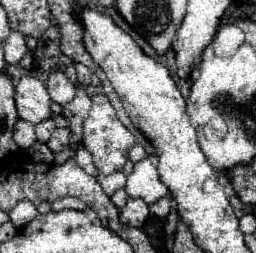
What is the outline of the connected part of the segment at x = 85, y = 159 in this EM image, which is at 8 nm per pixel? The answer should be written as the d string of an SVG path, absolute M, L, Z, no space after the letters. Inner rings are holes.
M79 146L77 150L75 150L75 154L73 154L73 158L77 160L77 164L87 172L87 174L93 174L93 176L97 176L97 168L93 166L93 158L91 158L91 154L83 148L83 146Z

